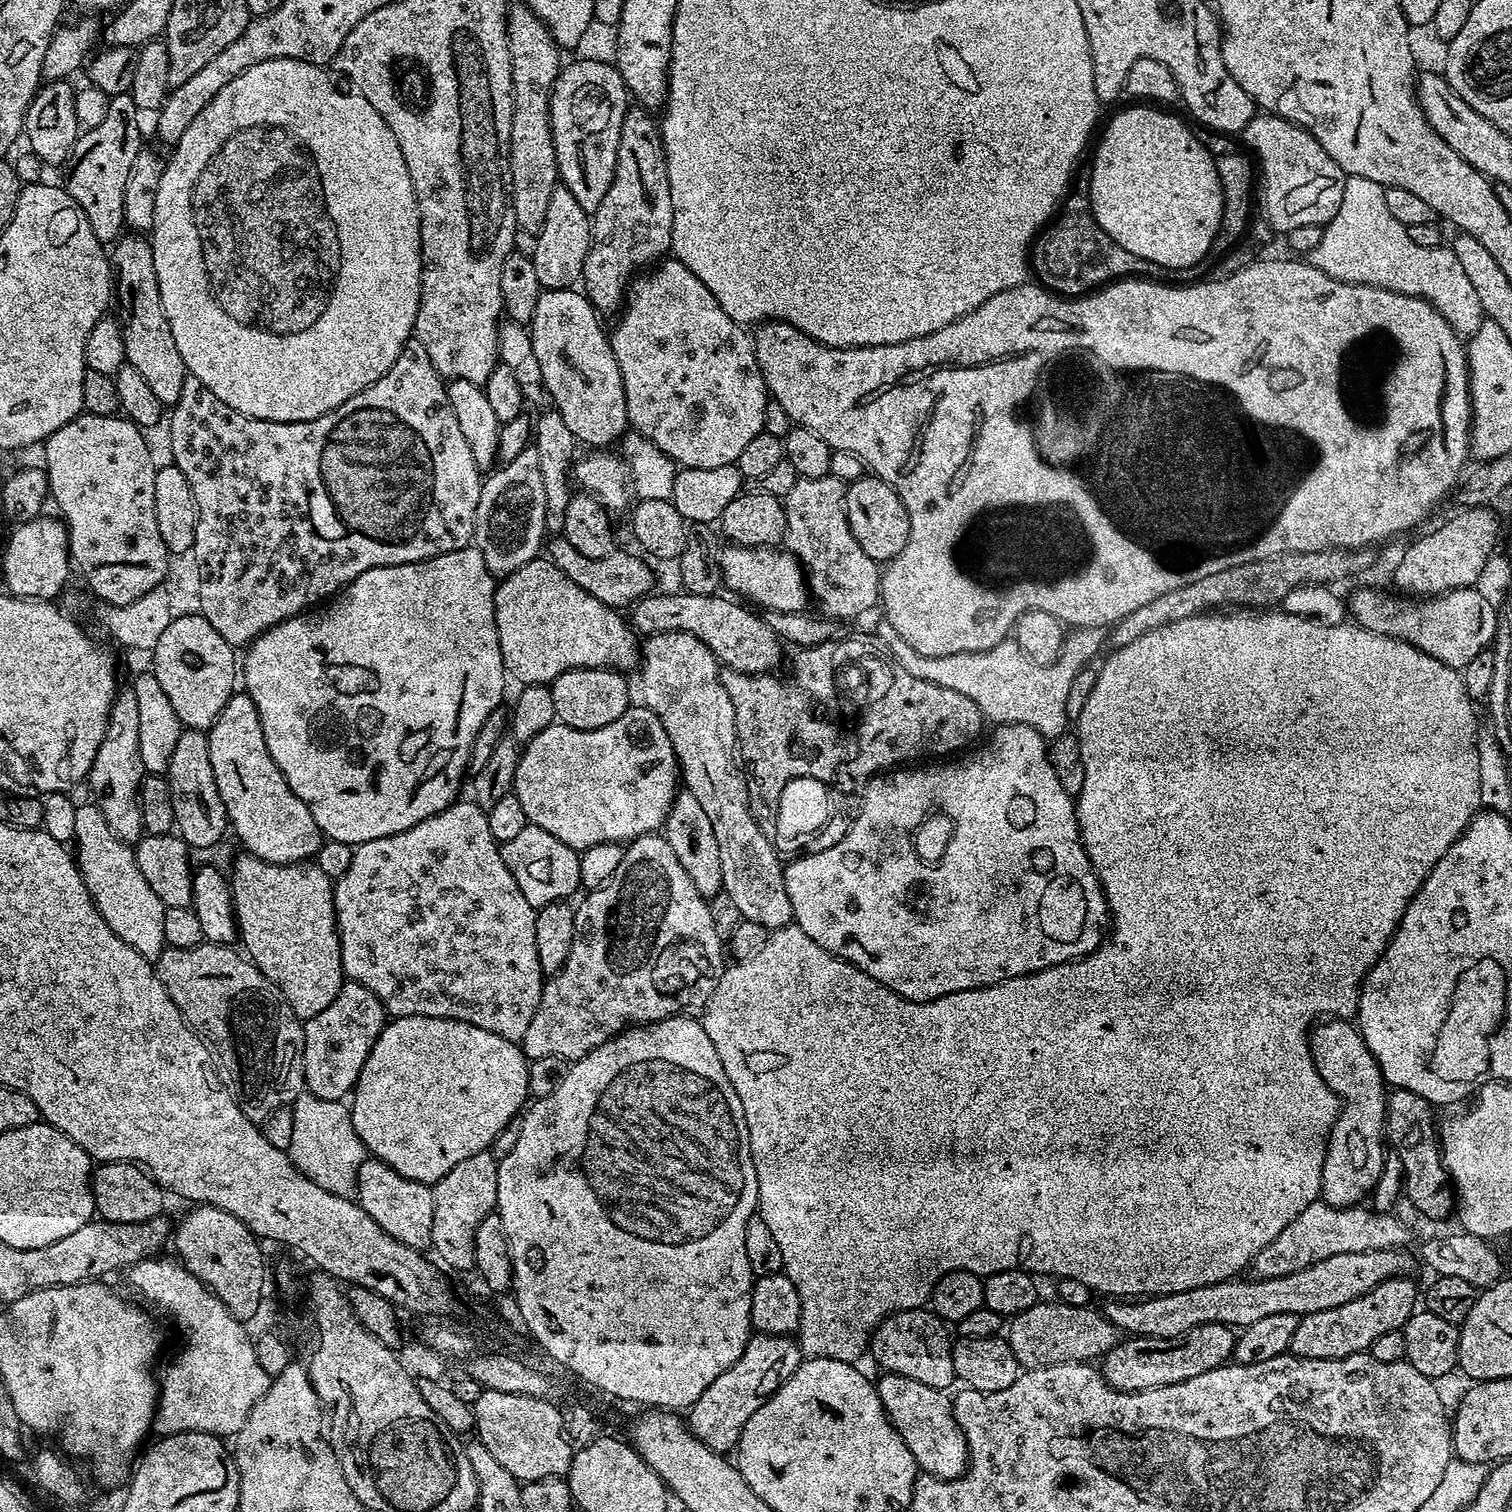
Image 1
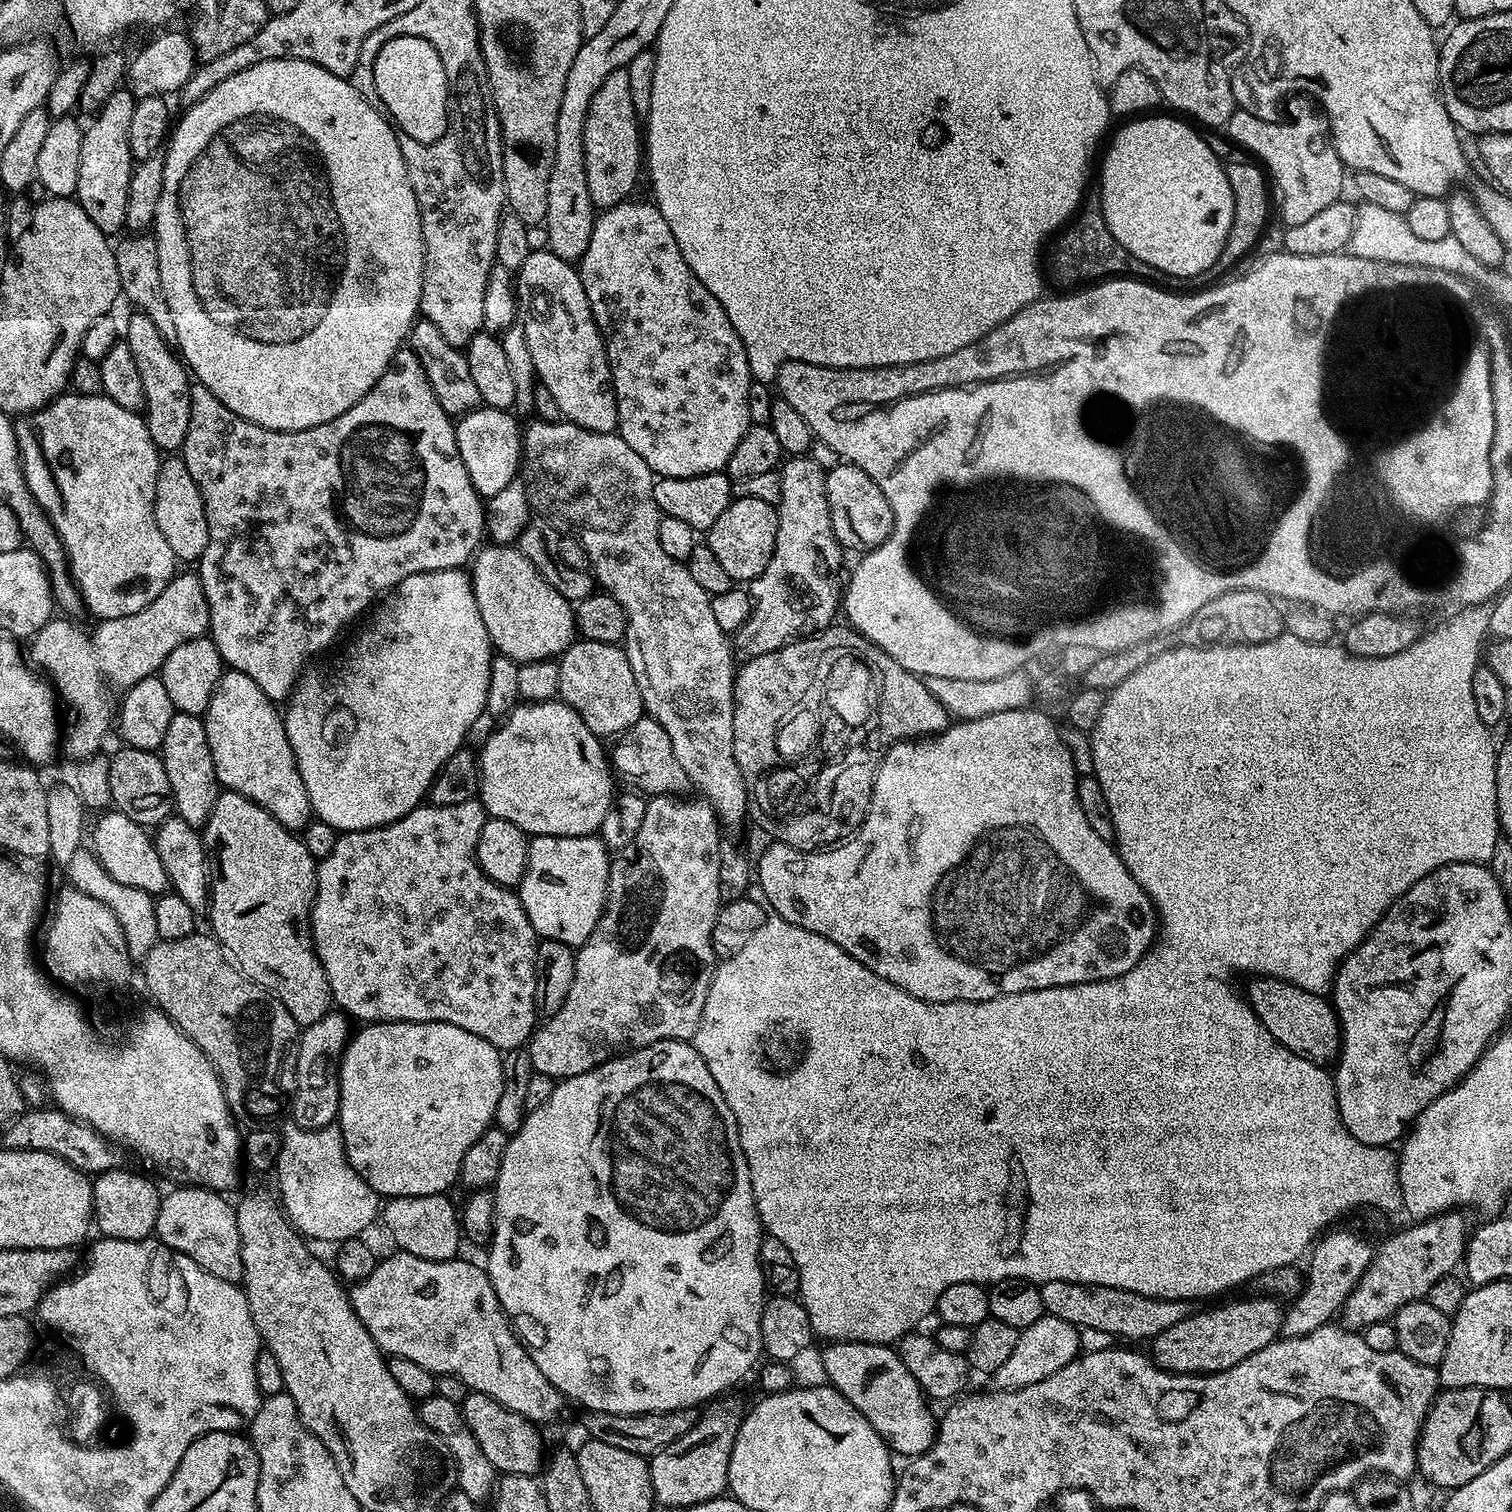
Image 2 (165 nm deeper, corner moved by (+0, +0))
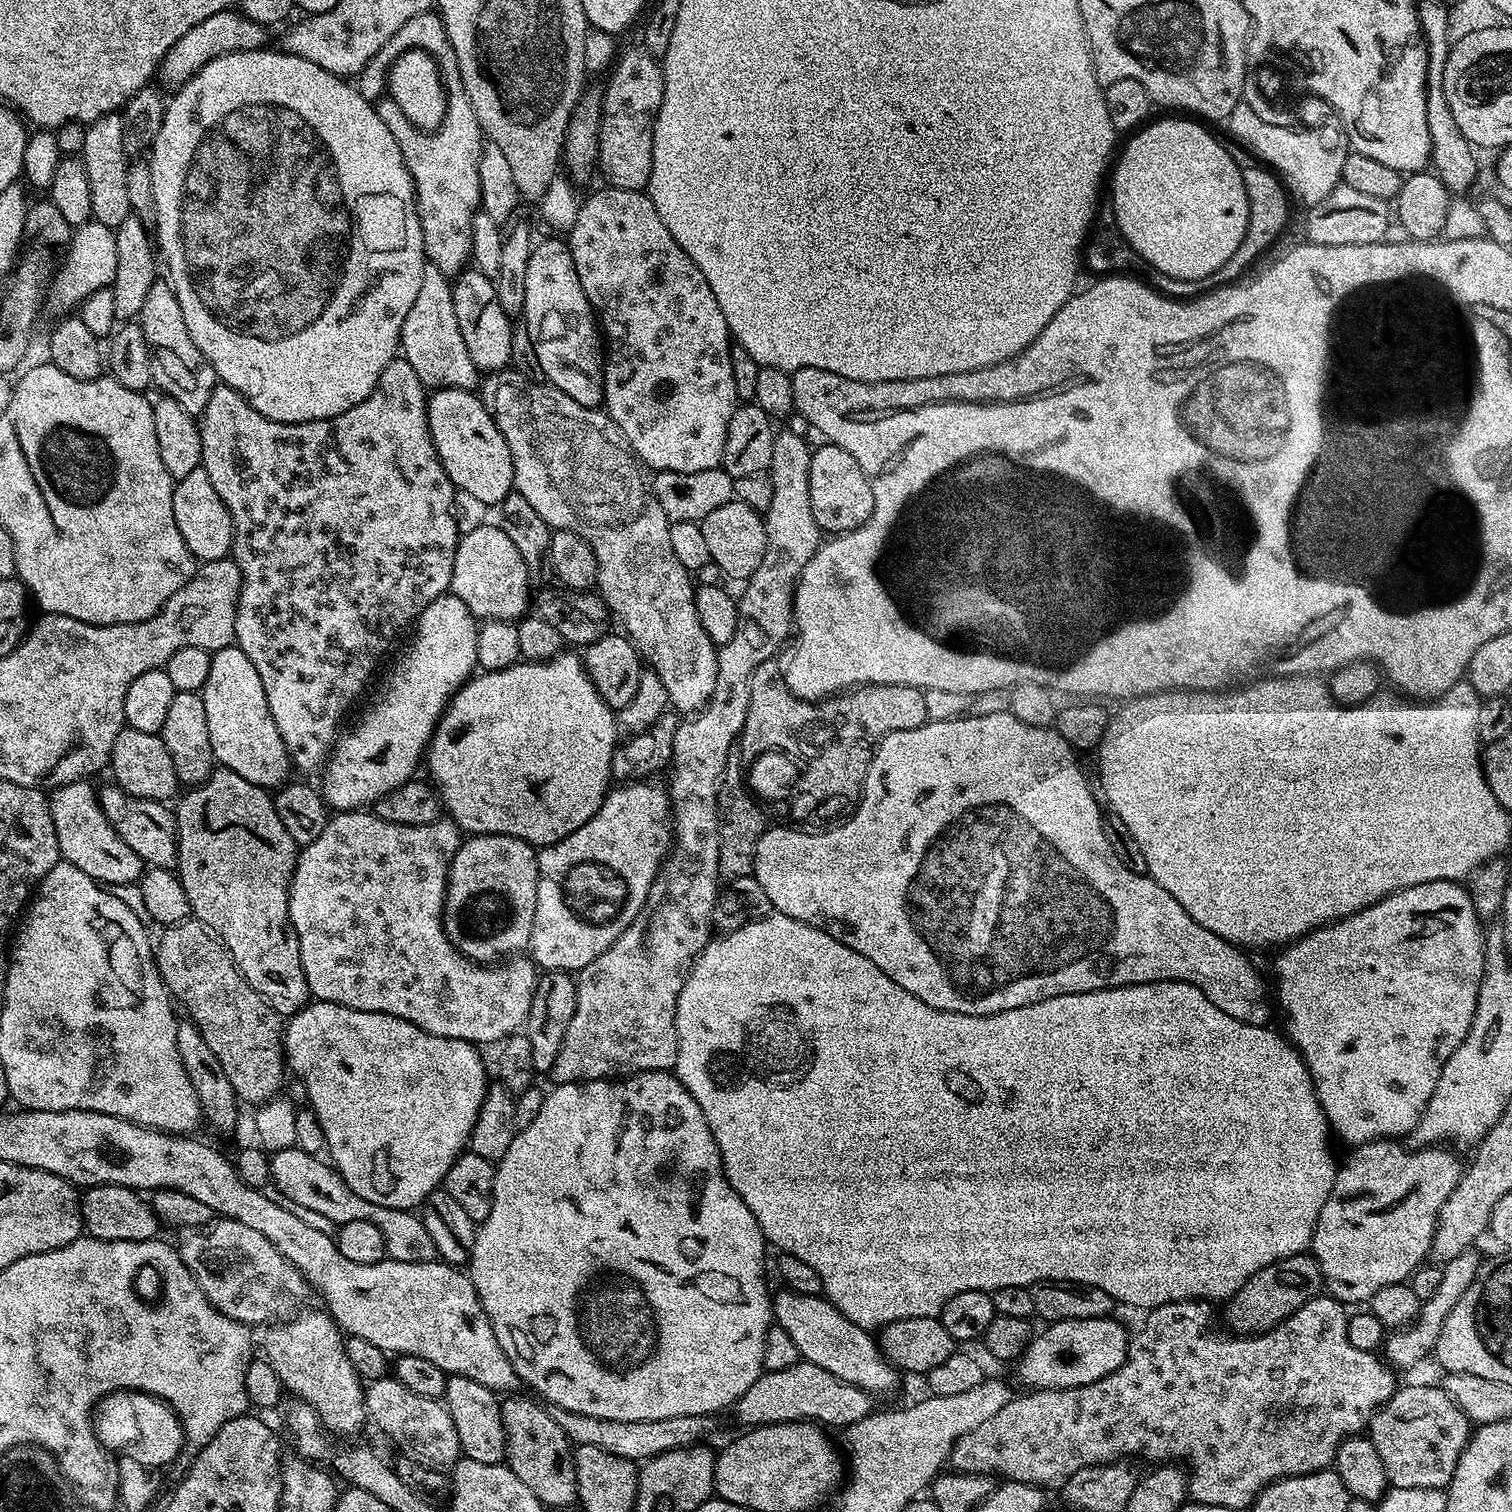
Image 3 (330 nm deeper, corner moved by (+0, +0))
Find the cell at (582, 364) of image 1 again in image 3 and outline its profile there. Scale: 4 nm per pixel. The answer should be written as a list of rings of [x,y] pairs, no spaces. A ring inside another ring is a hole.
[[[563,239],[544,240],[541,244],[539,241],[533,247],[530,266],[526,266],[522,325],[529,332],[545,381],[562,390],[562,394],[570,394],[570,398],[582,406],[600,408],[604,403],[602,332]]]

